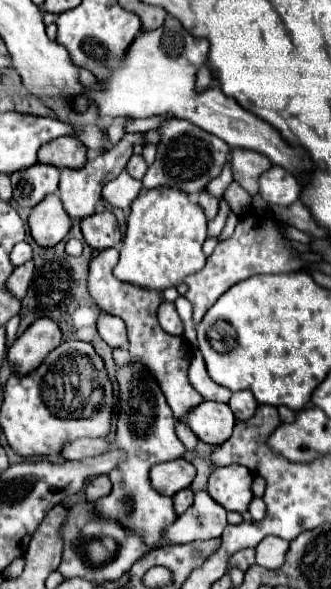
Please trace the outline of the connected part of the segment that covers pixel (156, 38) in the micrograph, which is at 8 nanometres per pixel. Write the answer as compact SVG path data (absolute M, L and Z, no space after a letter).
M167 17L159 29L139 33L129 47L123 65L113 71L109 83L99 83L101 91L87 89L87 95L81 95L75 101L75 109L85 111L91 97L93 101L97 101L99 117L105 121L123 115L131 119L145 119L153 115L173 113L175 117L187 119L207 133L217 135L233 149L241 147L267 155L273 165L291 171L295 177L311 173L313 163L301 145L289 145L275 127L245 111L231 97L225 97L219 87L209 87L203 93L195 93L195 75L199 67L207 63L207 53L207 39L197 39L189 35L189 31L185 31L185 27L175 17Z

